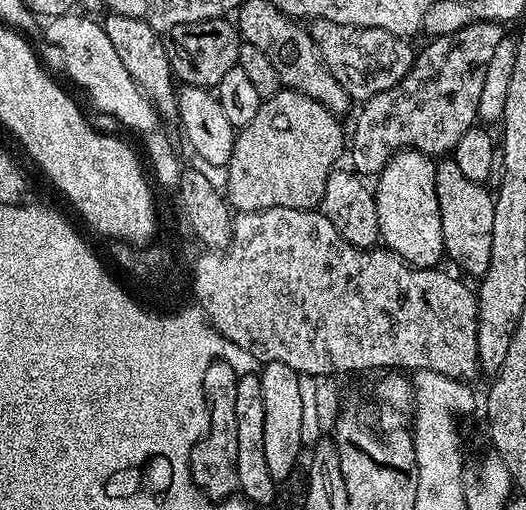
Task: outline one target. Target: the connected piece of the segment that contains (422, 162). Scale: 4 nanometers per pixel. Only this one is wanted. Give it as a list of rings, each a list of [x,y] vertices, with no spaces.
[[[406,149],[393,155],[375,179],[380,242],[410,267],[436,268],[445,255],[439,197],[435,193],[436,172],[437,163],[430,156]]]

